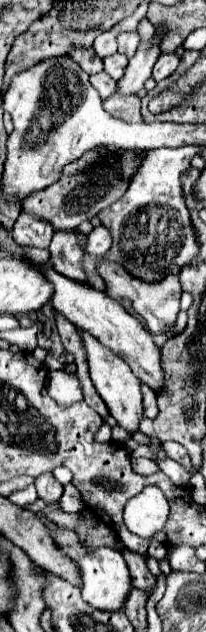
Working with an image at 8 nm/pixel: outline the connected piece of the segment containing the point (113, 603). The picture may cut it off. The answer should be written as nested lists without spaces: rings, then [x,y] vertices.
[[[41,516],[41,520],[43,520],[45,528],[49,530],[51,538],[55,540],[55,544],[59,544],[61,550],[67,552],[67,556],[71,556],[71,560],[75,560],[81,566],[81,572],[83,572],[83,588],[81,588],[83,600],[87,604],[91,604],[93,608],[97,608],[97,610],[119,612],[125,606],[125,600],[127,600],[127,596],[133,588],[131,574],[129,574],[129,568],[123,560],[121,550],[119,548],[97,548],[93,552],[87,552],[73,530],[61,528],[55,522],[47,522],[43,516]]]

